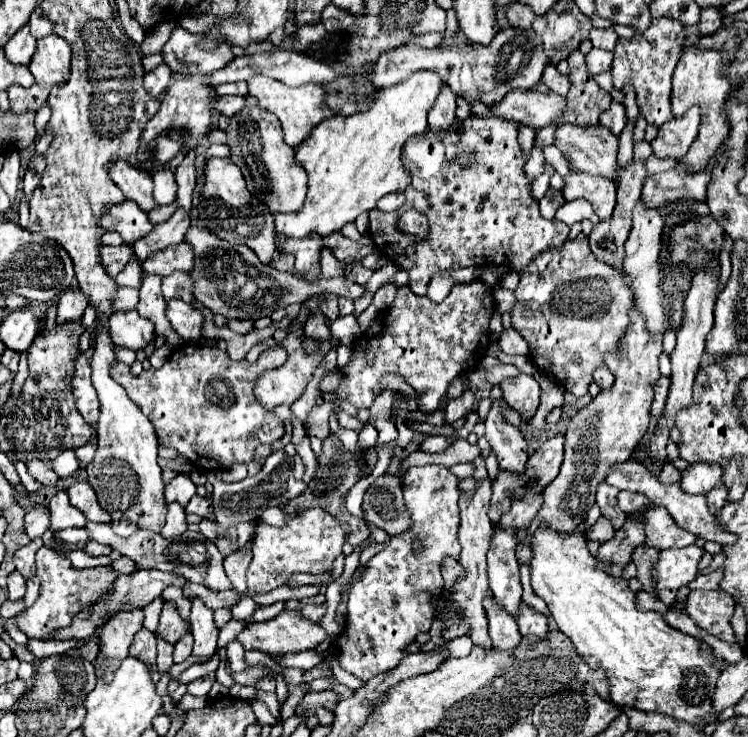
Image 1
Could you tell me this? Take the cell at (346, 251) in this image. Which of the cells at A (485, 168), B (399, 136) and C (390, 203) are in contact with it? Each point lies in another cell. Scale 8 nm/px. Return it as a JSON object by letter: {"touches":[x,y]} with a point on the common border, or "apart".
{"A":{"touches":[372,241]},"B":{"touches":[331,234]},"C":"apart"}

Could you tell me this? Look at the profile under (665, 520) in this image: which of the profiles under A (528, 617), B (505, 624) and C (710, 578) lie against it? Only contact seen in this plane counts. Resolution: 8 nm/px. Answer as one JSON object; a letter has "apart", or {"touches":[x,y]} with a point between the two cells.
{"A":"apart","B":"apart","C":"apart"}

